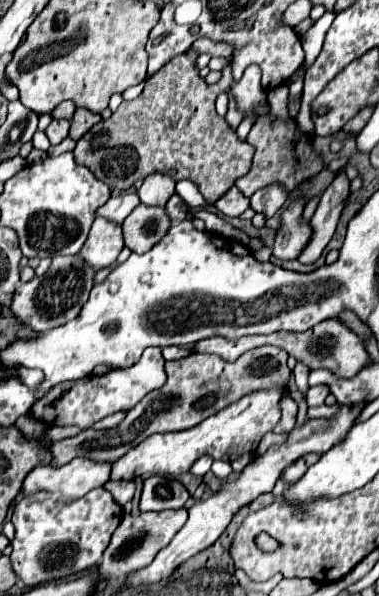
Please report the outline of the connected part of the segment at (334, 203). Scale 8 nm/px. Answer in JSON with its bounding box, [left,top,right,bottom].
[299,172,351,264]

